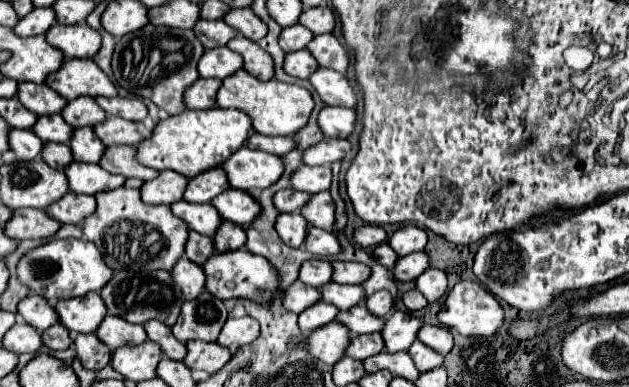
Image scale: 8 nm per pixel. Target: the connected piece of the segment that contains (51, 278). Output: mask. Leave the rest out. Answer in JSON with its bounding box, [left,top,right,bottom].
[17,239,111,305]

